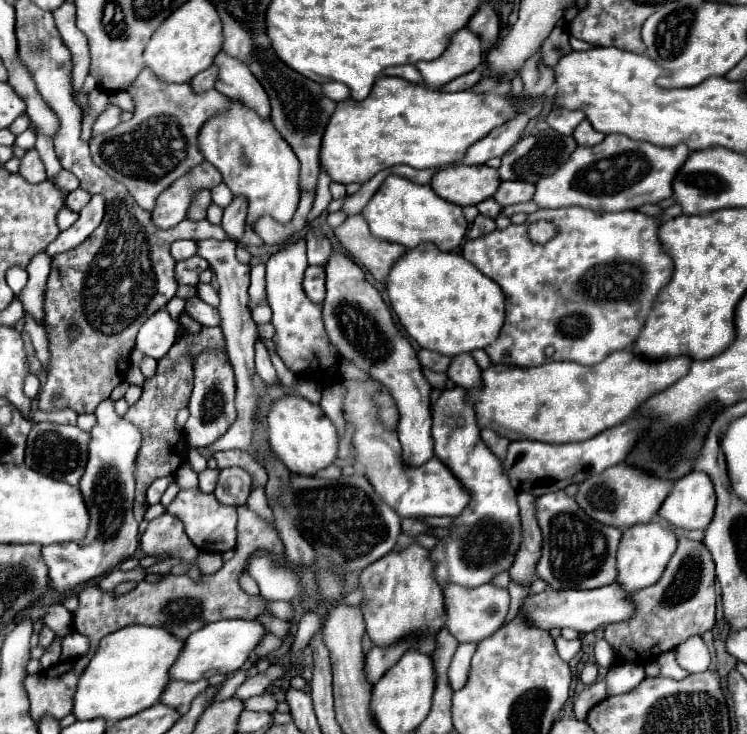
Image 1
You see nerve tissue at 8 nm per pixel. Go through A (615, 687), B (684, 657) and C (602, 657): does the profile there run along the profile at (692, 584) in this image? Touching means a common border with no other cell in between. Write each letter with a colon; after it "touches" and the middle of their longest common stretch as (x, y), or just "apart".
A: touches (630, 662)
B: touches (688, 637)
C: touches (611, 647)

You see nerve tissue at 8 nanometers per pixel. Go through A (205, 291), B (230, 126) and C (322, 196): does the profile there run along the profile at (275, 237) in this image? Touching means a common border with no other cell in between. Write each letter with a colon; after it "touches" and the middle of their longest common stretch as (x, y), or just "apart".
A: apart
B: touches (276, 219)
C: touches (310, 208)

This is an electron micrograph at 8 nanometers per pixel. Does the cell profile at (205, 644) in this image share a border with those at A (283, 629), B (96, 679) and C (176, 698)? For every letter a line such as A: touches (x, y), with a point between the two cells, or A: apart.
A: touches (263, 624)
B: touches (176, 659)
C: touches (188, 680)

